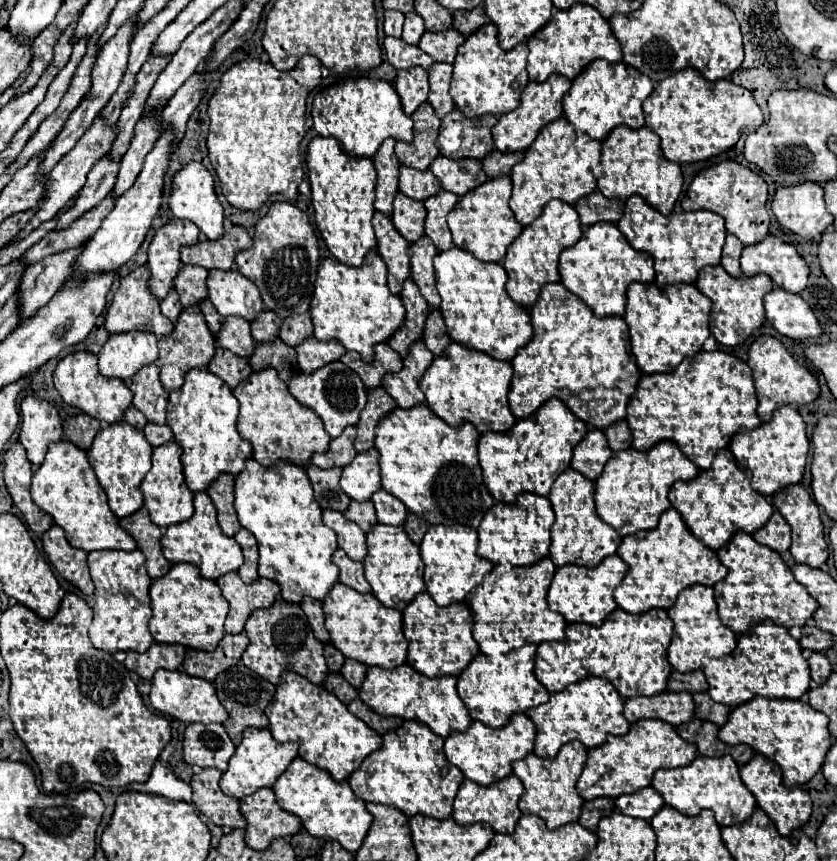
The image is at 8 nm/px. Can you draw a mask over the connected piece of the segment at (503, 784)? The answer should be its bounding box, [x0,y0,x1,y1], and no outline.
[452,774,524,834]

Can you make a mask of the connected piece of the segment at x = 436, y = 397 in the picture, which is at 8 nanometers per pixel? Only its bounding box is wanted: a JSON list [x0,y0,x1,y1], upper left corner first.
[420,342,516,432]

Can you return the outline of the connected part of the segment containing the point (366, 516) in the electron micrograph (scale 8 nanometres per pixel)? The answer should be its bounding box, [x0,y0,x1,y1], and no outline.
[344,500,378,532]

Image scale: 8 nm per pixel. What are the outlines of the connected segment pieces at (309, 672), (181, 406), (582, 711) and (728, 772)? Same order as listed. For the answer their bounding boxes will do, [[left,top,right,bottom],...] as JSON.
[[242,598,328,684],[166,368,252,492],[526,676,630,758],[652,756,756,826]]

